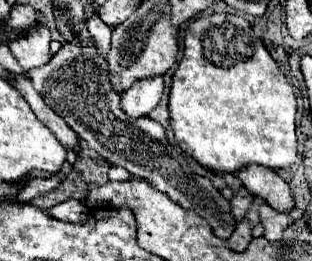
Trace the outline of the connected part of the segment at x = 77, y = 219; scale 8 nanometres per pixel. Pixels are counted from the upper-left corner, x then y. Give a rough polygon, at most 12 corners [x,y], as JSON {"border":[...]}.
{"border":[[76,199],[58,203],[48,213],[58,221],[84,223],[86,205]]}

